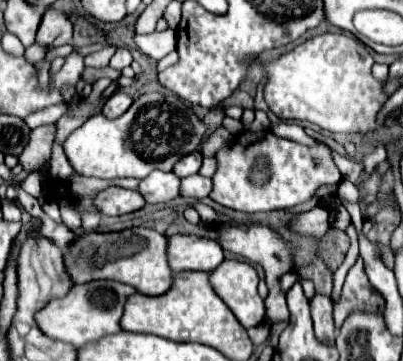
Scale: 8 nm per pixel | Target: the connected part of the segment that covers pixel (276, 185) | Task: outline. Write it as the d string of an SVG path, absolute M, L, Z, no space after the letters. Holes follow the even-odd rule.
M269 129L243 131L241 135L237 135L233 143L229 143L227 147L221 147L215 153L215 161L217 161L217 171L211 177L213 191L209 197L215 203L241 213L259 213L259 211L295 207L299 203L307 203L315 195L319 185L341 181L341 173L327 145L317 143L315 147L307 147L289 139L279 139ZM259 155L265 155L271 163L271 179L261 187L253 185L247 179L247 173L253 167L253 157L259 157ZM315 157L319 157L319 165L313 163Z

